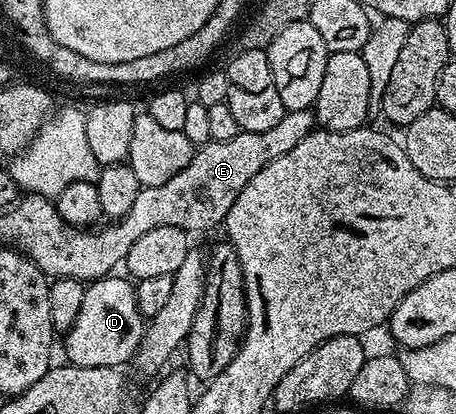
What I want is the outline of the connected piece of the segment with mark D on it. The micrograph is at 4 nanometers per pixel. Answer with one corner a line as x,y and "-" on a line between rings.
119,276
103,277
86,286
81,311
65,335
66,360
70,364
77,367
123,367
139,352
145,318
137,307
135,285
126,276

